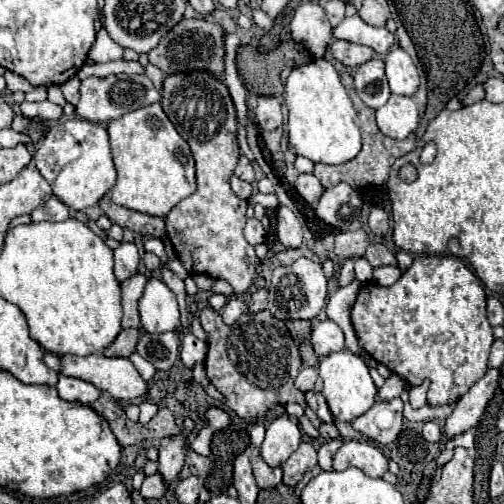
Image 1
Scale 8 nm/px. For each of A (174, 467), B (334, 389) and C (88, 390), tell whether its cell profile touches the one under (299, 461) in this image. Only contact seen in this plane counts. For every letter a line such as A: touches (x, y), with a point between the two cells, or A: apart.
A: apart
B: apart
C: apart

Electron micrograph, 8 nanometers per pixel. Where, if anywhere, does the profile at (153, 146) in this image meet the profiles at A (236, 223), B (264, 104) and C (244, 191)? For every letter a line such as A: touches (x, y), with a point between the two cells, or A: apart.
A: touches (191, 154)
B: apart
C: apart

